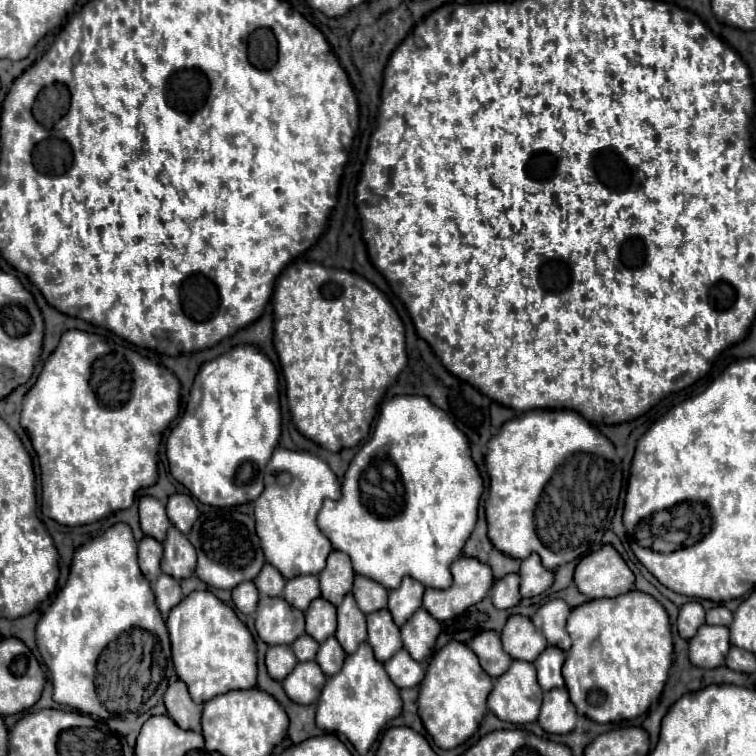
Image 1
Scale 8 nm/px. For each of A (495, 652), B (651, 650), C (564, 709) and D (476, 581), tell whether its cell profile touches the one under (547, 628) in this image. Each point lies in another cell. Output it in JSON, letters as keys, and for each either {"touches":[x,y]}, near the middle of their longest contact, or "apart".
{"A":"apart","B":{"touches":[567,632]},"C":"apart","D":"apart"}

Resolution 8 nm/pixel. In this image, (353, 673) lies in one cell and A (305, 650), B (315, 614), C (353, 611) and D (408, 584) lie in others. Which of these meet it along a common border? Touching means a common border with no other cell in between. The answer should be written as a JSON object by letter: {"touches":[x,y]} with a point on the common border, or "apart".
{"A":"apart","B":"apart","C":{"touches":[357,648]},"D":"apart"}

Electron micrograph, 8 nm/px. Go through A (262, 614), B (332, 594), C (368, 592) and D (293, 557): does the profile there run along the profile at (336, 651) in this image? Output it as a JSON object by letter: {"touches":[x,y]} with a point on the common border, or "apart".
{"A":"apart","B":"apart","C":"apart","D":"apart"}

